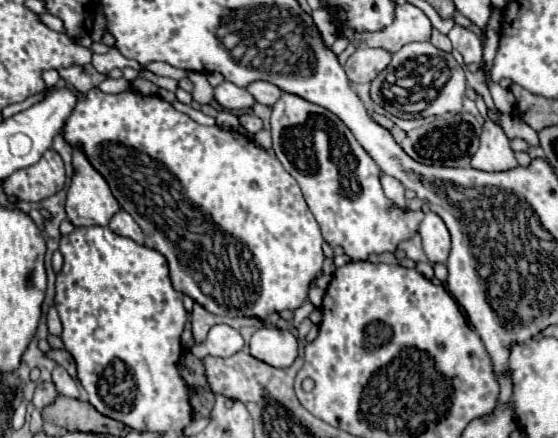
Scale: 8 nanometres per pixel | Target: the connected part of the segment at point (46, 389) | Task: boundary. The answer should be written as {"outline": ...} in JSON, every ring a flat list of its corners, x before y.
{"outline":[[42,382,42,384,38,384,32,402,34,402,34,406,36,406,38,410,42,410,42,408,50,406,56,398,58,398,58,390,56,390,56,386,54,386,52,382]]}

